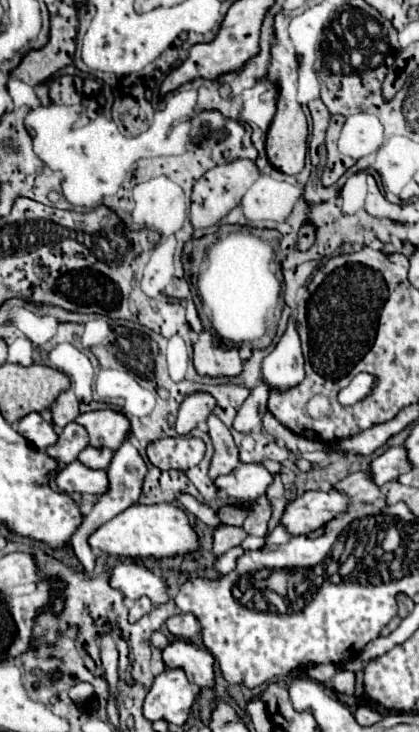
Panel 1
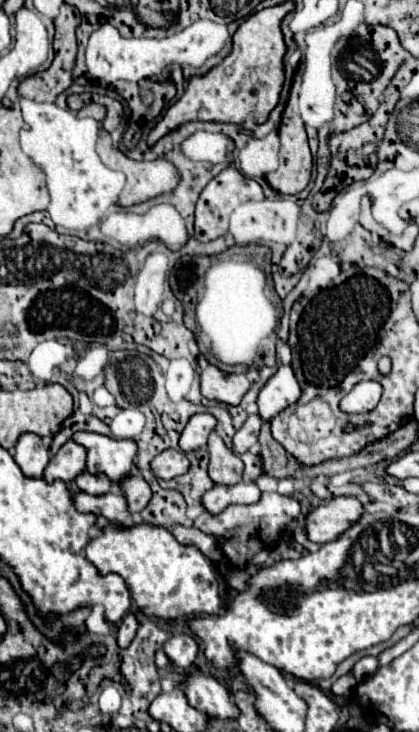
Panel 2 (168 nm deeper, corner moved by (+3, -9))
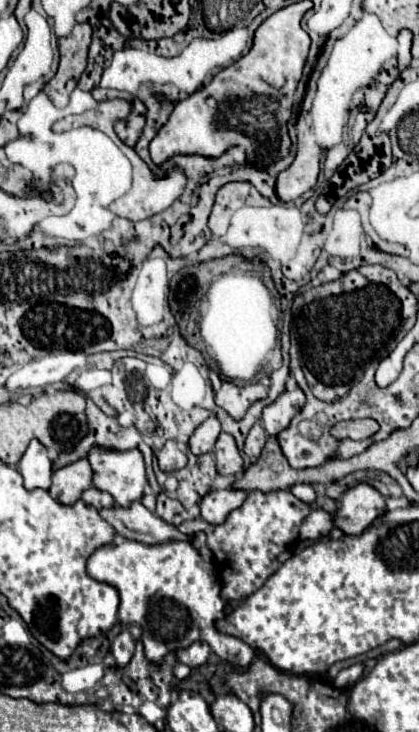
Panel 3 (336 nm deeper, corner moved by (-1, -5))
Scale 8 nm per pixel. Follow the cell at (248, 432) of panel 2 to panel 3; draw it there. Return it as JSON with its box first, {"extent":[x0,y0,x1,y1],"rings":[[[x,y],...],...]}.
{"extent":[243,424,267,458],"rings":[[[255,424],[255,426],[251,428],[251,432],[247,434],[247,440],[245,440],[245,448],[243,448],[243,450],[245,450],[247,456],[259,458],[265,442],[267,442],[267,434],[265,434],[263,426],[261,426],[261,424]]]}

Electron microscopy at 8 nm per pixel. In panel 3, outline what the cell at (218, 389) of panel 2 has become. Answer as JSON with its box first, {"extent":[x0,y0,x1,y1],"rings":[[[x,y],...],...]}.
{"extent":[215,382,267,420],"rings":[[[223,382],[221,390],[215,396],[217,406],[221,406],[231,418],[241,420],[251,404],[263,400],[267,396],[267,388],[259,382],[247,386],[235,386],[233,382]]]}

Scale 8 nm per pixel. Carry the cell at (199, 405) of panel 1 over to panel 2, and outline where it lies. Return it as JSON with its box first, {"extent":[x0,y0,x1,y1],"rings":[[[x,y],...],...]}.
{"extent":[179,412,217,452],"rings":[[[207,412],[193,414],[189,418],[189,422],[187,422],[181,438],[179,438],[181,450],[189,452],[189,450],[197,450],[197,448],[205,446],[207,444],[207,436],[215,428],[215,424],[217,424],[217,420],[211,414],[207,414]]]}

